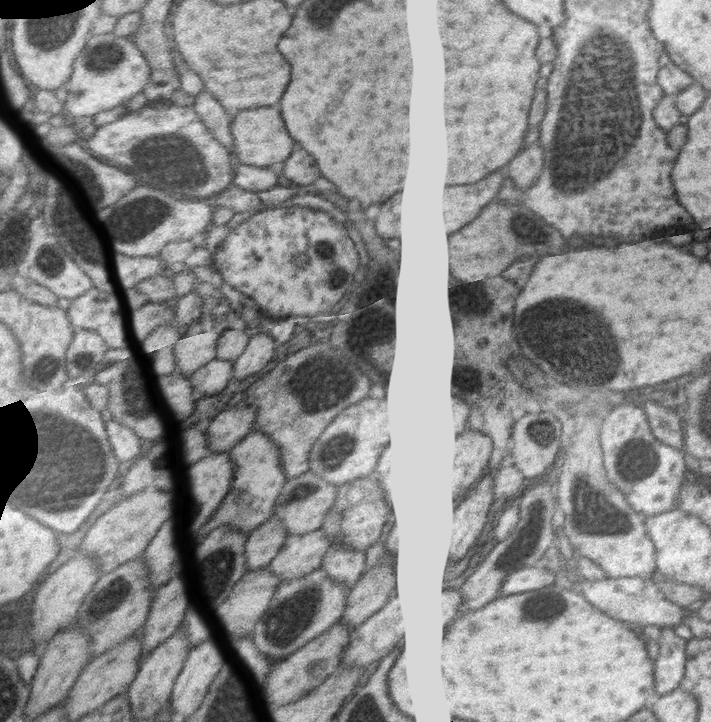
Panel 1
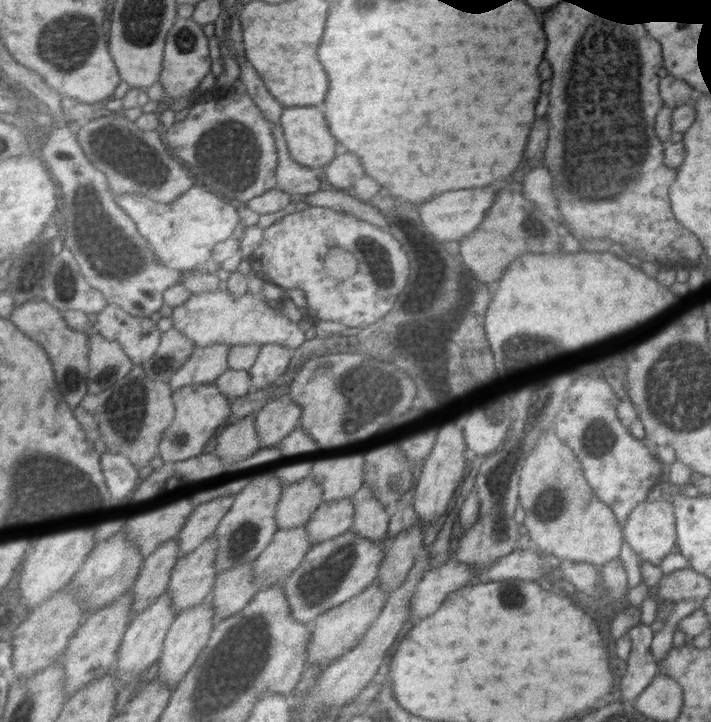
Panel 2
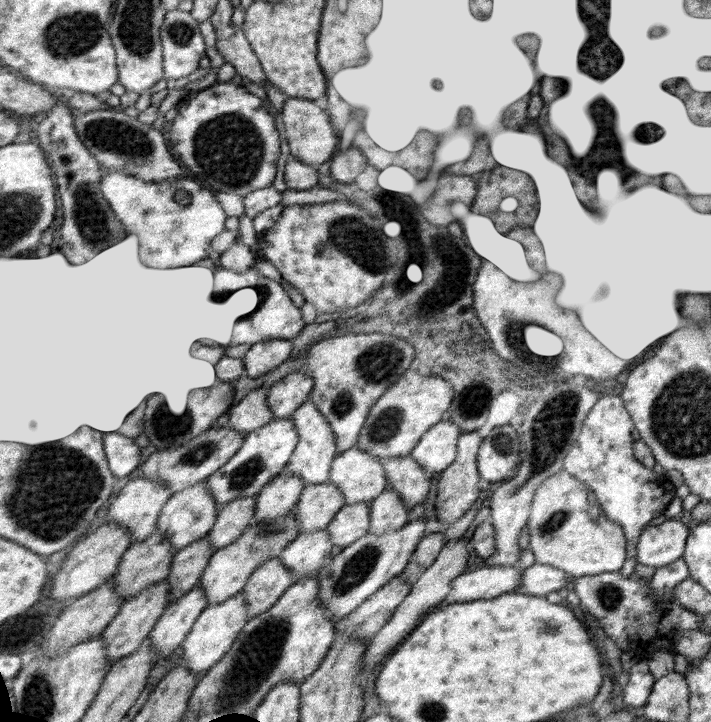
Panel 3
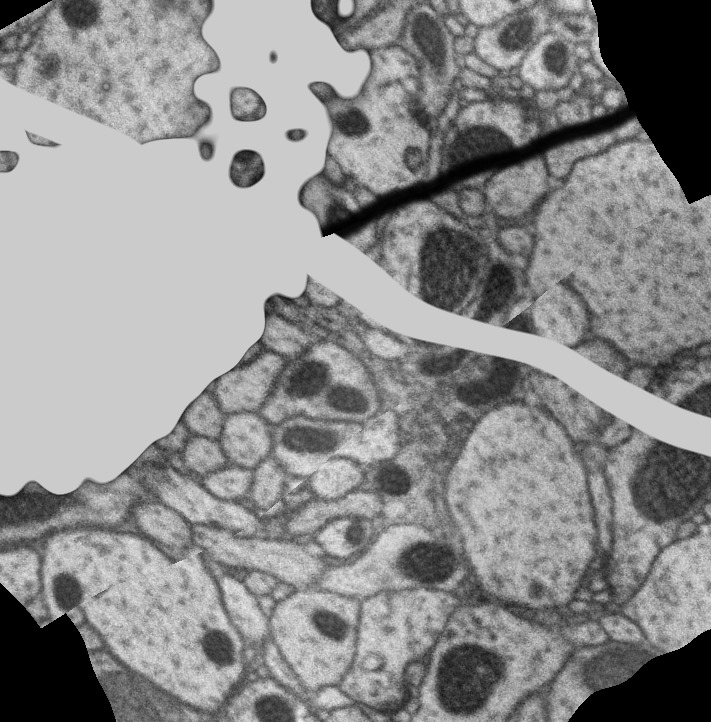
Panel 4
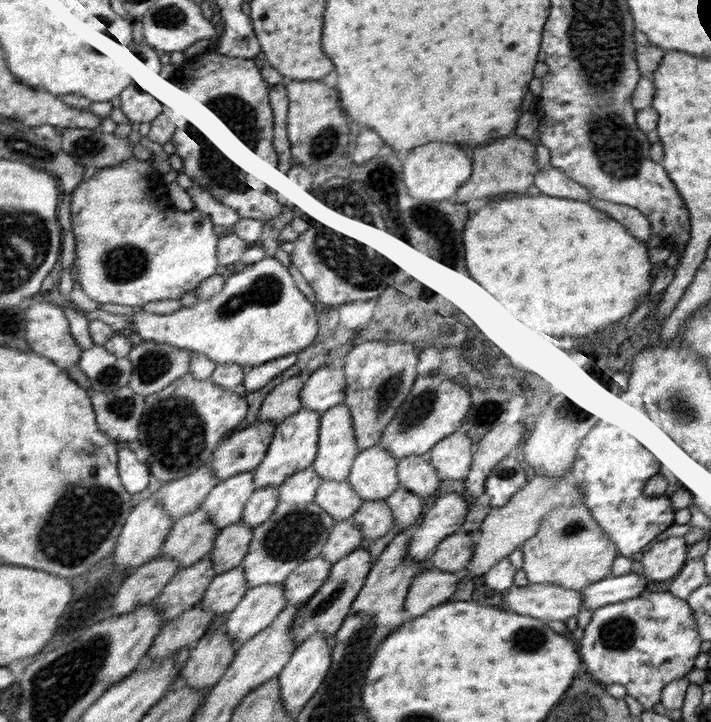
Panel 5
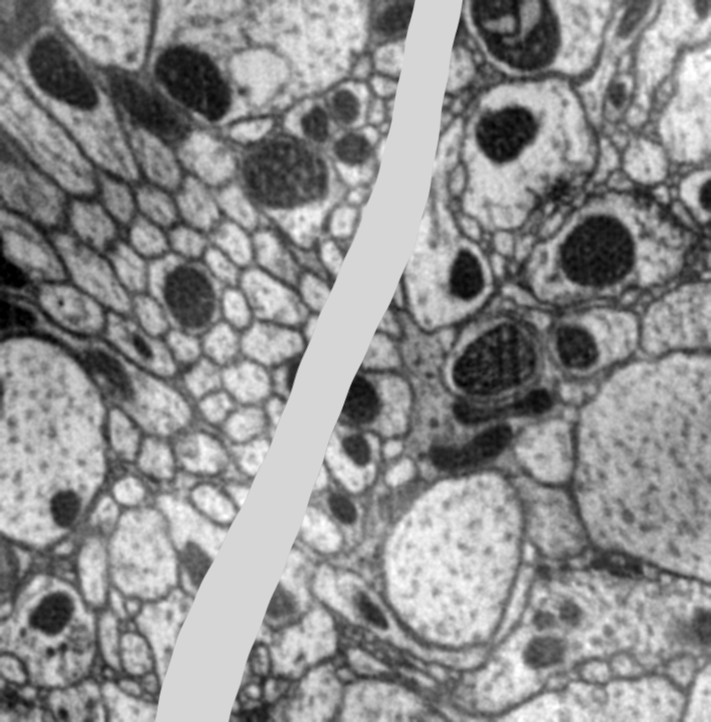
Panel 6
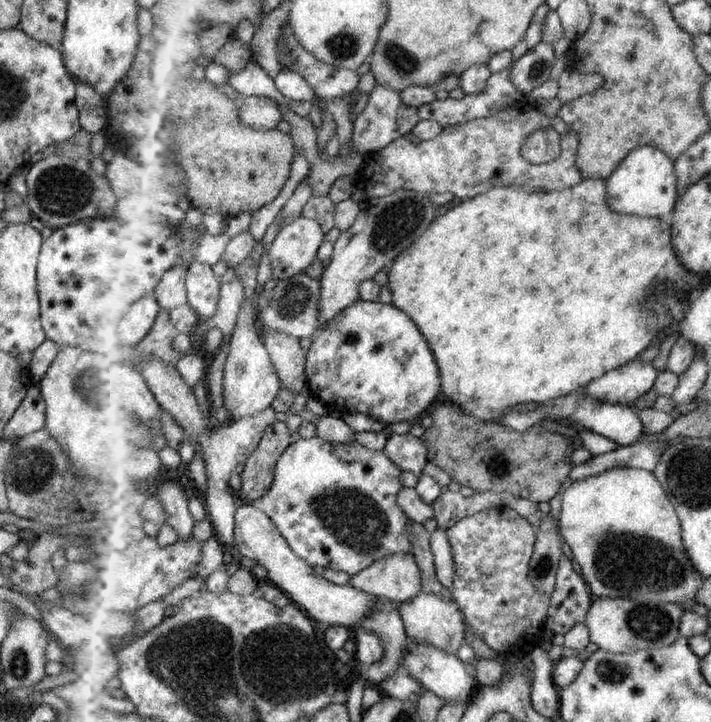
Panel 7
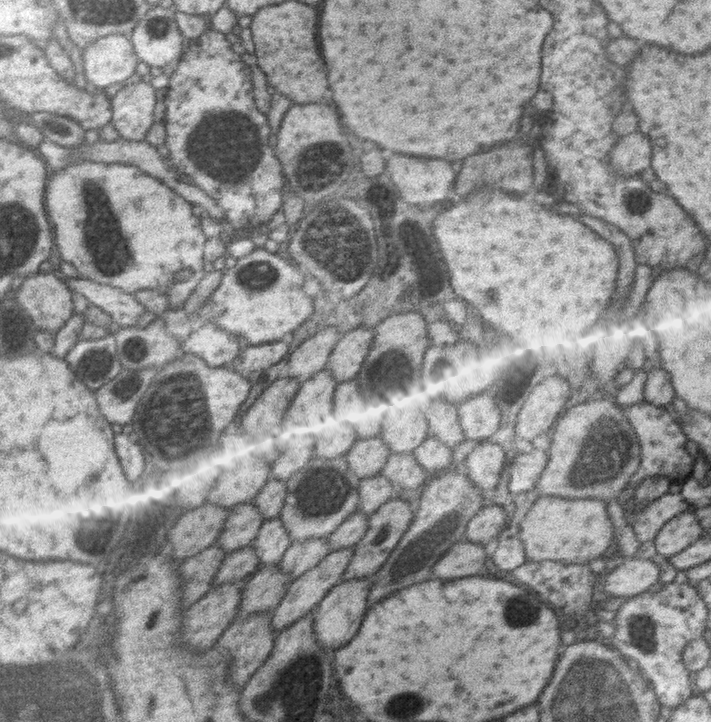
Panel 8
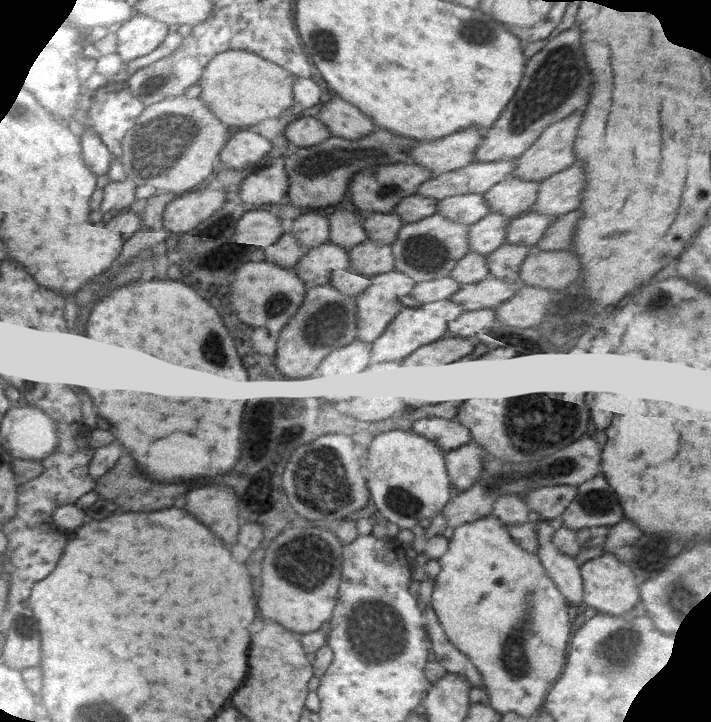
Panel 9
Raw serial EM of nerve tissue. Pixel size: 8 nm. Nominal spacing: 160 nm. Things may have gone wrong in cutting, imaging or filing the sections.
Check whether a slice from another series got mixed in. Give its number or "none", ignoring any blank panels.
7

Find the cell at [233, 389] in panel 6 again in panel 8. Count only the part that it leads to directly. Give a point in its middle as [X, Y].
[407, 427]

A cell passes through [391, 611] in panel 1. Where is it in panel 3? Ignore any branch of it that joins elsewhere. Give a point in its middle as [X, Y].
[488, 582]

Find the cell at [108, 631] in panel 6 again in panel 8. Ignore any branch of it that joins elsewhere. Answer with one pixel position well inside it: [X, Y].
[705, 549]

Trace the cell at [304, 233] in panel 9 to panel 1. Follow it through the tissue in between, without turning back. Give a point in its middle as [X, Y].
[346, 565]

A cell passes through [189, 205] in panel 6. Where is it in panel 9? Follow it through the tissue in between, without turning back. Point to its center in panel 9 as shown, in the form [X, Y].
[488, 292]

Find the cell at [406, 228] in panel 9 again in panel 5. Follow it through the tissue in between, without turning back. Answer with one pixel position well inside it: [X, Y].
[297, 532]

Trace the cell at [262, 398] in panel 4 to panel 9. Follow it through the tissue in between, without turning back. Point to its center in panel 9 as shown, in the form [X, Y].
[375, 307]

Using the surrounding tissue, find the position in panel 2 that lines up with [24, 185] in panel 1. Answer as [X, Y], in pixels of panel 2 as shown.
[51, 197]

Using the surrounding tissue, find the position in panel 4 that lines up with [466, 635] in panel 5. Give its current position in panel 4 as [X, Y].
[186, 576]

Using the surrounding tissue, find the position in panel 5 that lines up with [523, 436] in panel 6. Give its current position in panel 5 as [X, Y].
[419, 189]

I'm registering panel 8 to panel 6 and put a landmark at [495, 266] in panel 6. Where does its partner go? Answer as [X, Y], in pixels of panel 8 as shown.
[241, 250]

